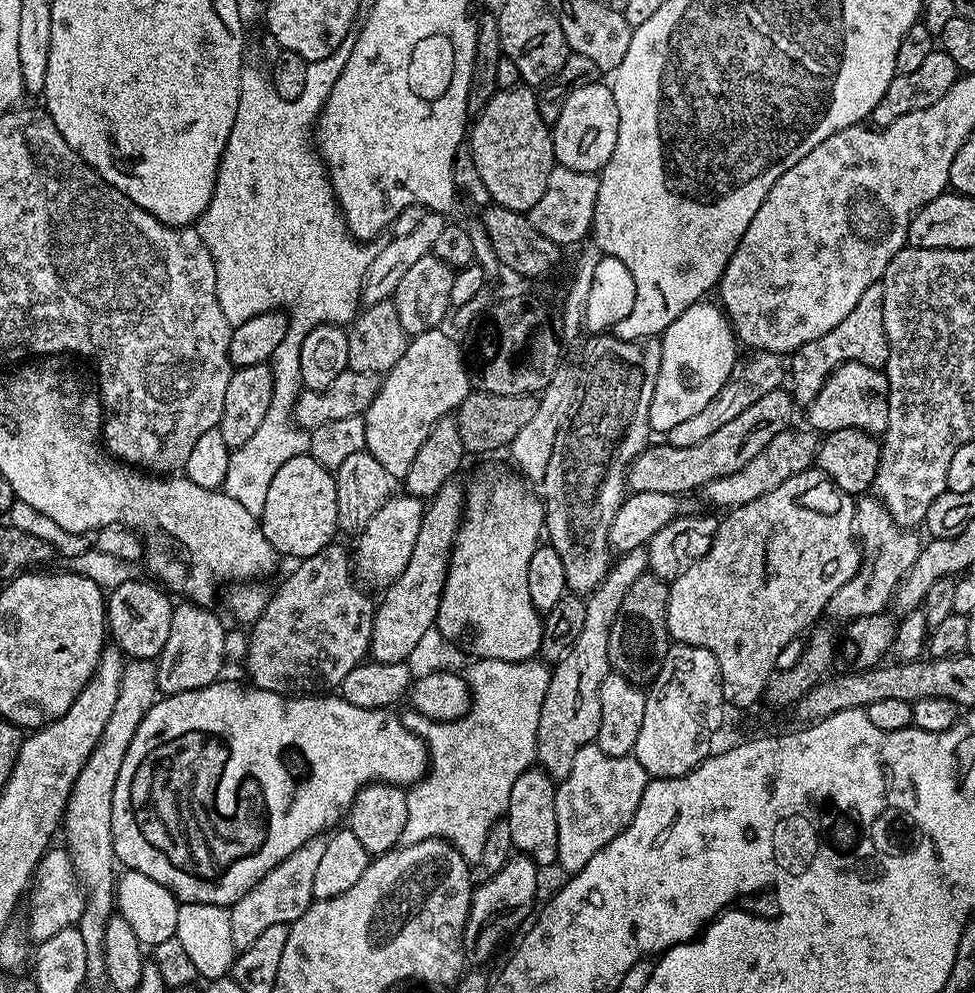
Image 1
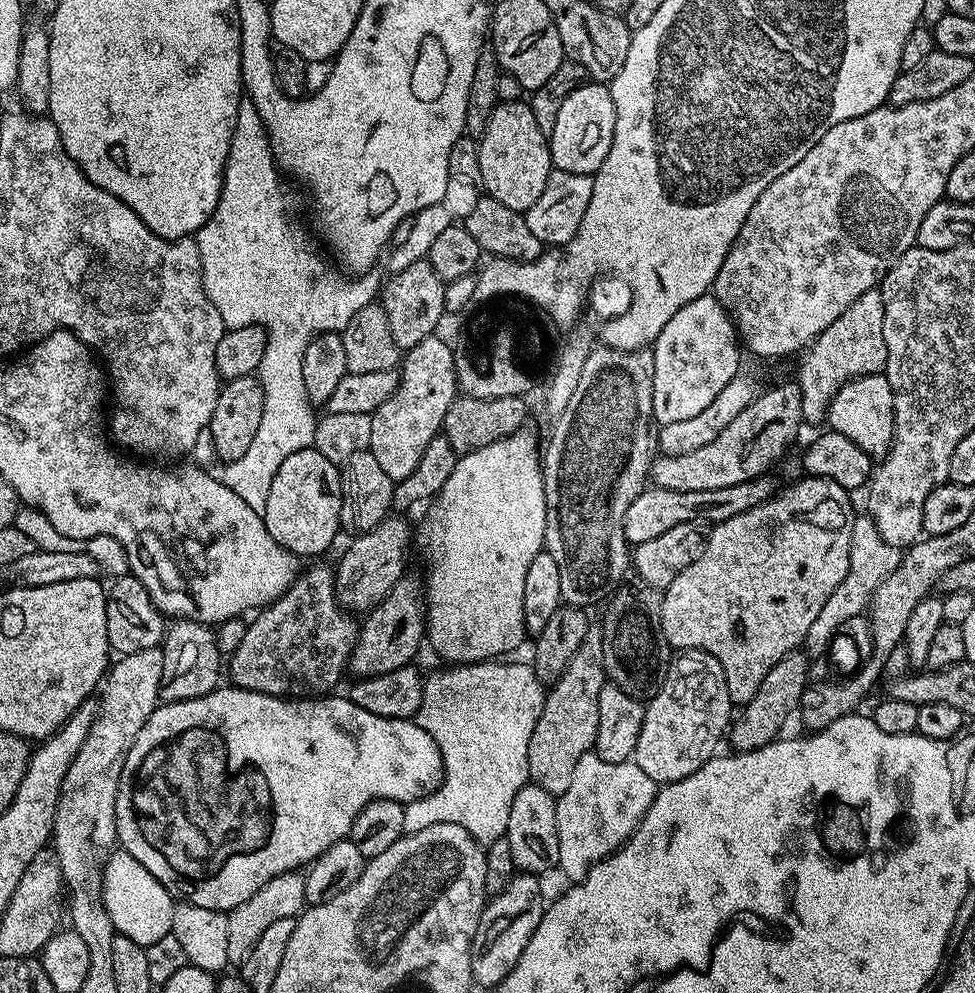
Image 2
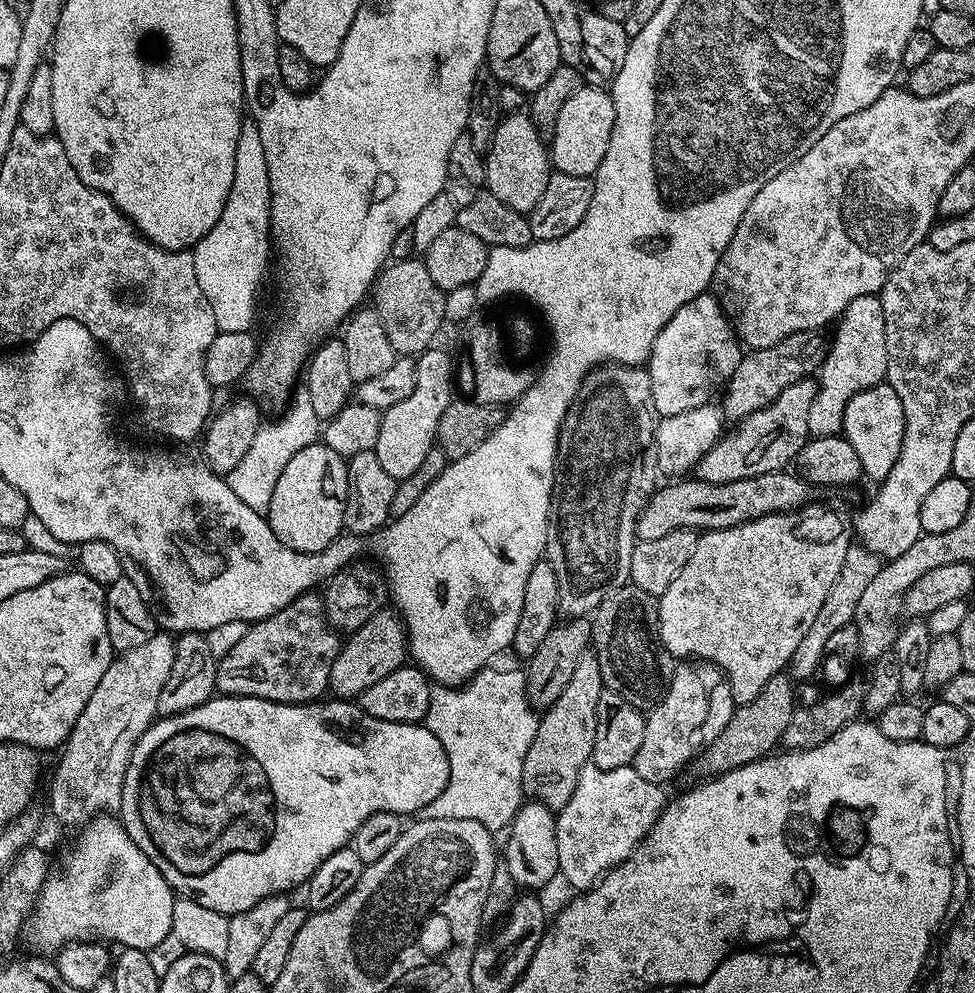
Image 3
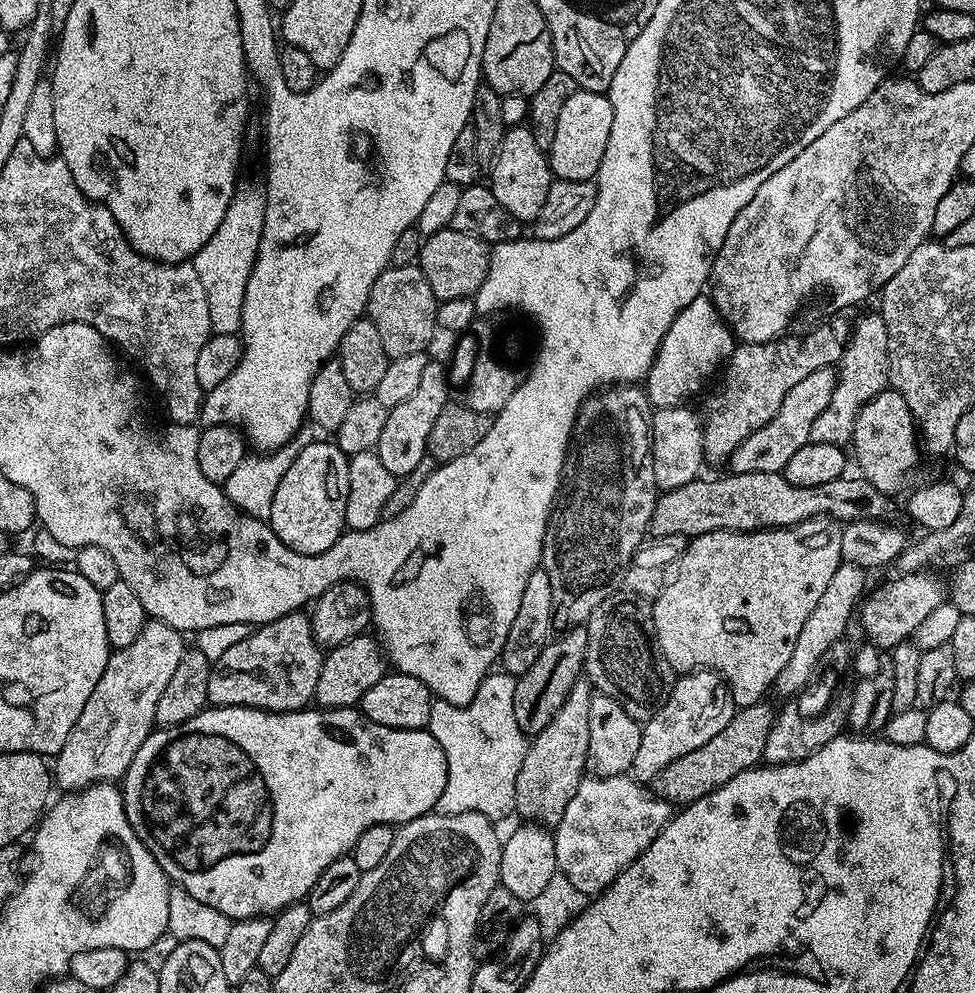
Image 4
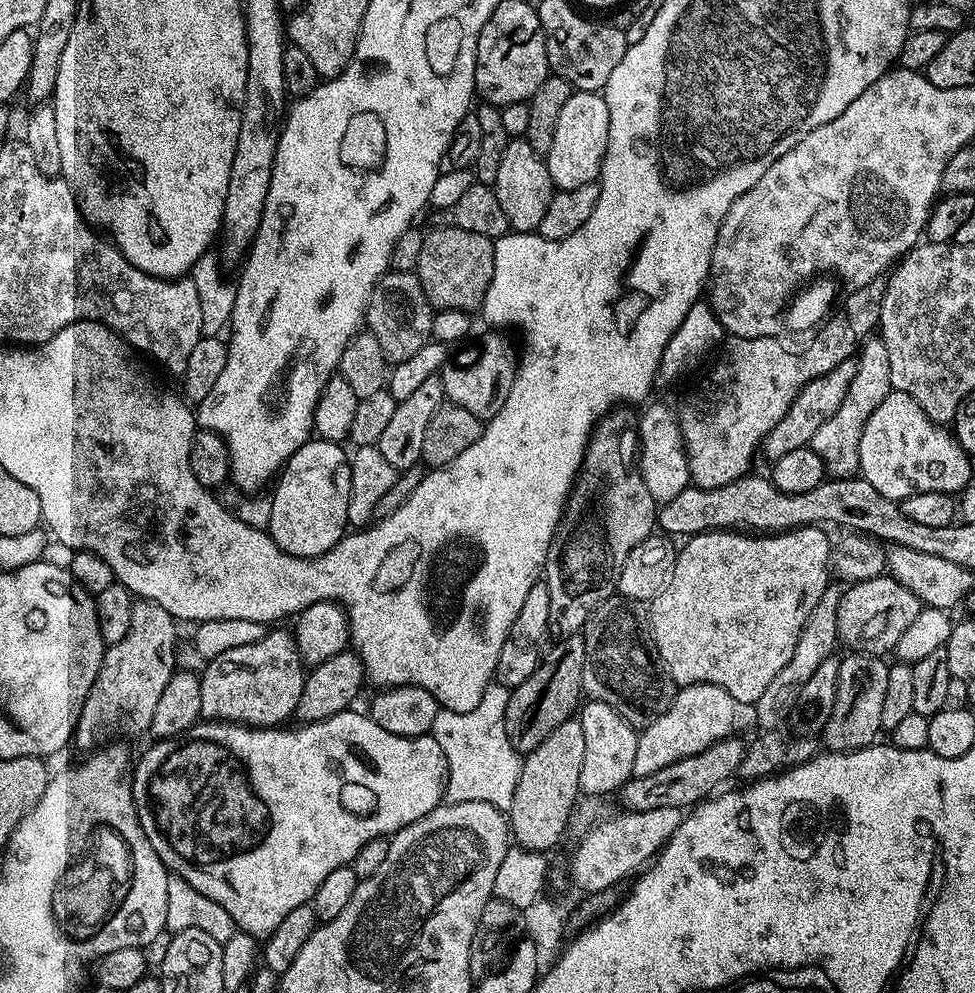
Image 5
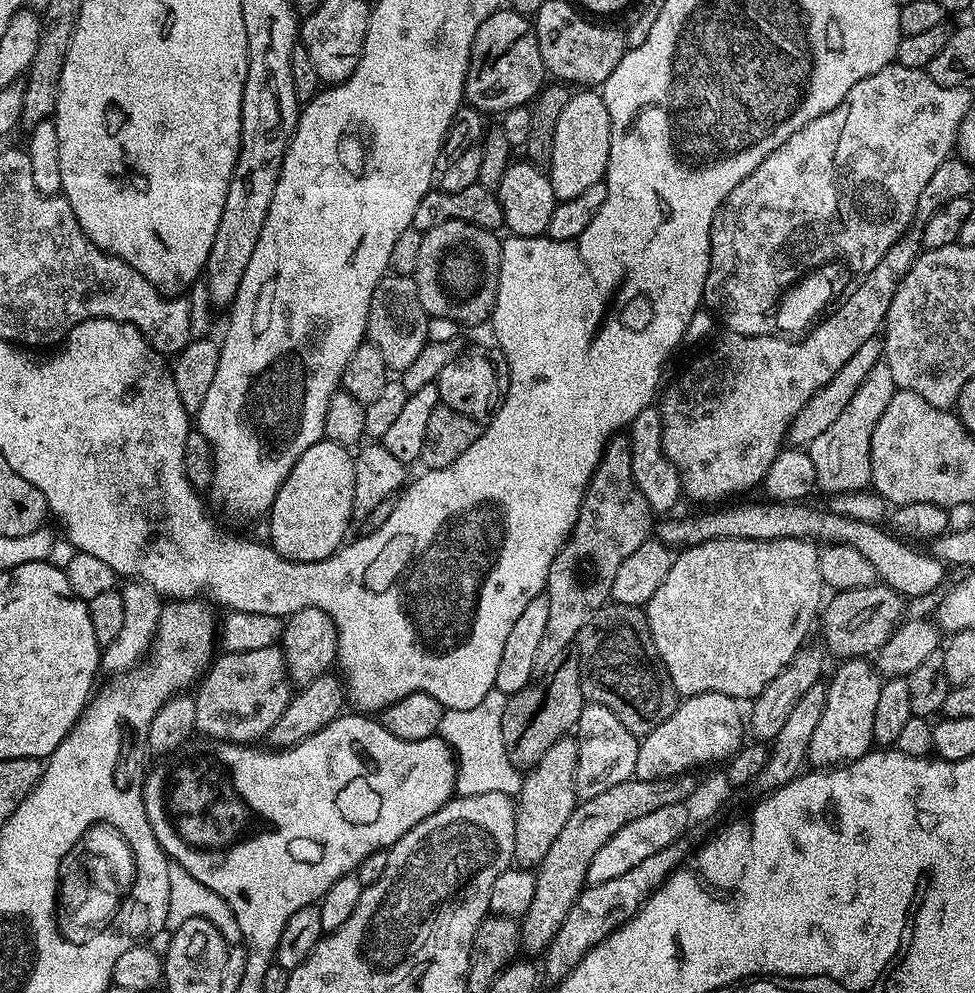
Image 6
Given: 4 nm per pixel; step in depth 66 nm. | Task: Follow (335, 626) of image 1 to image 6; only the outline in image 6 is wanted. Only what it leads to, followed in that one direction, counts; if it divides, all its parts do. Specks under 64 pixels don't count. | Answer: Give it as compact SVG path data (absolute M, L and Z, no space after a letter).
M275 646L245 653L225 651L220 655L213 659L194 692L196 732L226 744L251 745L256 742L252 740L263 741L294 695L283 648Z

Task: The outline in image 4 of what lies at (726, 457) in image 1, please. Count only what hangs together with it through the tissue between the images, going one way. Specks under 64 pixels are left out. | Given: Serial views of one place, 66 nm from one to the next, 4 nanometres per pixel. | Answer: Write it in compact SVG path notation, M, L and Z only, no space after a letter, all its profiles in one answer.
M819 367L797 383L786 394L774 418L744 439L732 452L729 469L736 473L781 472L790 462L791 455L811 441L814 421L830 404L836 385L835 367Z

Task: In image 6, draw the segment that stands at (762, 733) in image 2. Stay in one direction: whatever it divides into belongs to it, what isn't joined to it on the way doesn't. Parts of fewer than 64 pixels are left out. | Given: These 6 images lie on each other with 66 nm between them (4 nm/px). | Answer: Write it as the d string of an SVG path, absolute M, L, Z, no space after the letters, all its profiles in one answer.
M684 773L666 779L637 780L619 783L594 798L581 801L563 826L558 837L546 852L545 858L535 869L534 899L525 916L520 920L521 949L530 954L541 955L546 950L559 926L569 913L580 893L583 892L590 862L594 855L622 828L651 811L664 806L678 805L689 801L698 787L695 775Z

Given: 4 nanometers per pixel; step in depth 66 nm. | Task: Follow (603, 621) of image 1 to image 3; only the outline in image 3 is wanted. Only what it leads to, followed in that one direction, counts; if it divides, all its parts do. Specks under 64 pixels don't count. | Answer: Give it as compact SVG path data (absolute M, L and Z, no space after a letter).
M586 654L578 662L570 683L566 690L549 708L543 709L539 717L540 725L534 734L534 742L530 742L530 750L526 750L526 762L522 762L522 786L525 797L538 801L553 810L559 810L570 802L570 794L574 794L574 786L578 786L578 774L580 769L587 766L592 758L594 750L594 726L598 714L598 698L605 692L602 682L602 674L598 666L598 658L595 654Z

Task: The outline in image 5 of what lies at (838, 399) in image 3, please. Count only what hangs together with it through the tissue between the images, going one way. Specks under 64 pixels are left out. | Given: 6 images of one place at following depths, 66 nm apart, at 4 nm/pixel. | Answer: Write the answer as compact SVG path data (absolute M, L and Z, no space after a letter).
M879 338L865 339L859 349L856 364L857 373L854 374L854 380L846 390L842 404L831 415L830 420L824 422L815 431L810 445L818 454L818 458L824 460L825 473L832 478L854 476L859 473L858 446L862 438L862 430L866 426L870 414L874 414L874 410L878 410L878 406L882 406L882 401L894 390L890 382L890 358L886 354L883 340Z

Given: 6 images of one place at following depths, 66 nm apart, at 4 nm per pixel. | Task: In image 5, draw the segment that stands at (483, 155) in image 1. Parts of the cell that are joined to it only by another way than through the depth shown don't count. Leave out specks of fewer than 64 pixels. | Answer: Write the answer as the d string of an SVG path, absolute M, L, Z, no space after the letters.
M509 139L502 154L502 162L498 162L498 178L494 191L498 203L506 213L509 229L518 232L536 232L539 229L542 217L546 214L546 206L550 206L554 185L545 157L536 153L528 139Z

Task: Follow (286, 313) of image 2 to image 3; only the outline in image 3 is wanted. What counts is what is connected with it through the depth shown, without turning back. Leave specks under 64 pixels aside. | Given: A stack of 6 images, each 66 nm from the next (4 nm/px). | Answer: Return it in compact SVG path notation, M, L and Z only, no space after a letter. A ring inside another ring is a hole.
M246 122L241 126L238 134L238 150L234 150L234 182L230 186L230 194L226 198L226 206L222 210L222 214L218 218L218 222L214 222L214 226L210 226L210 230L202 239L196 243L196 247L191 249L194 258L194 274L198 274L198 286L202 286L202 294L206 294L206 302L210 302L210 310L214 310L214 322L217 329L221 332L238 331L240 329L251 329L252 323L256 320L256 303L260 300L260 287L264 284L264 279L270 276L270 253L272 247L272 223L270 222L270 202L272 195L270 194L270 178L268 177L268 167L266 166L266 154L262 154L262 138L258 134L255 124ZM304 390L295 393L296 400L287 401L288 409L284 412L281 420L272 420L261 423L258 434L254 434L254 443L251 444L250 450L230 470L227 474L228 485L250 510L264 514L267 513L270 506L270 498L274 498L274 486L278 478L282 475L282 470L286 470L290 458L298 454L298 450L306 450L306 446L317 443L322 436L322 422L313 411L313 404Z

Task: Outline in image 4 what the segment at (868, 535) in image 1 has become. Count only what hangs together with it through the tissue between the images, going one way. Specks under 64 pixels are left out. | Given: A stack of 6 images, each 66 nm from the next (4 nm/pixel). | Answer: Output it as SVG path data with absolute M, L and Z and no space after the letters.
M840 563L838 570L834 570L834 575L830 577L830 582L826 585L826 590L822 593L822 598L814 606L810 618L806 618L806 623L802 625L802 630L798 633L798 642L794 645L794 654L786 661L786 666L782 666L782 671L778 673L774 685L774 692L780 696L795 698L799 696L801 690L810 682L810 674L814 674L814 666L818 666L818 658L822 658L822 653L828 647L834 646L834 642L845 639L844 631L848 628L848 619L853 619L862 597L865 595L864 588L865 569L853 564Z

